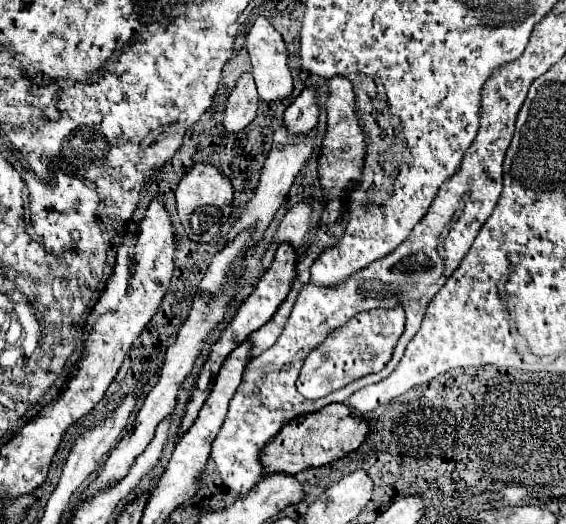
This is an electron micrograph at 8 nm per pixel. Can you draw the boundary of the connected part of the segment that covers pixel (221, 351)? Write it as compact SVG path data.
M287 242L279 244L273 266L263 274L263 278L261 278L259 284L255 286L253 294L241 304L241 308L237 310L235 318L229 322L229 326L223 330L221 338L219 338L217 344L213 346L213 350L211 350L211 354L209 354L209 360L205 362L203 370L201 370L201 374L199 374L197 386L195 386L195 390L191 392L191 400L189 400L189 404L187 404L187 410L185 410L185 416L183 416L179 434L187 432L187 428L195 422L197 412L199 412L201 406L205 404L205 400L207 400L211 388L213 388L213 380L215 380L215 376L217 376L217 372L219 372L219 368L221 368L221 364L223 364L223 360L229 356L229 352L235 350L241 342L245 342L245 340L249 338L251 332L259 330L265 322L269 322L271 316L273 316L273 312L275 312L275 310L279 308L279 304L287 298L287 294L289 294L289 290L291 290L291 286L293 286L293 280L295 280L295 266L297 266L297 250L295 250L291 244L287 244Z

